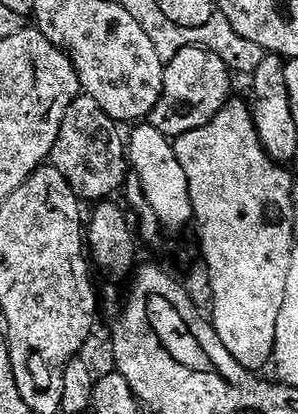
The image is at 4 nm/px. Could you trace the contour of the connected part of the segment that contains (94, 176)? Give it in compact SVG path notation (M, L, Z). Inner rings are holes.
M85 93L78 95L67 110L49 162L63 173L82 201L110 199L126 185L129 159L125 136L122 136L120 130L117 121L104 112L95 98Z

